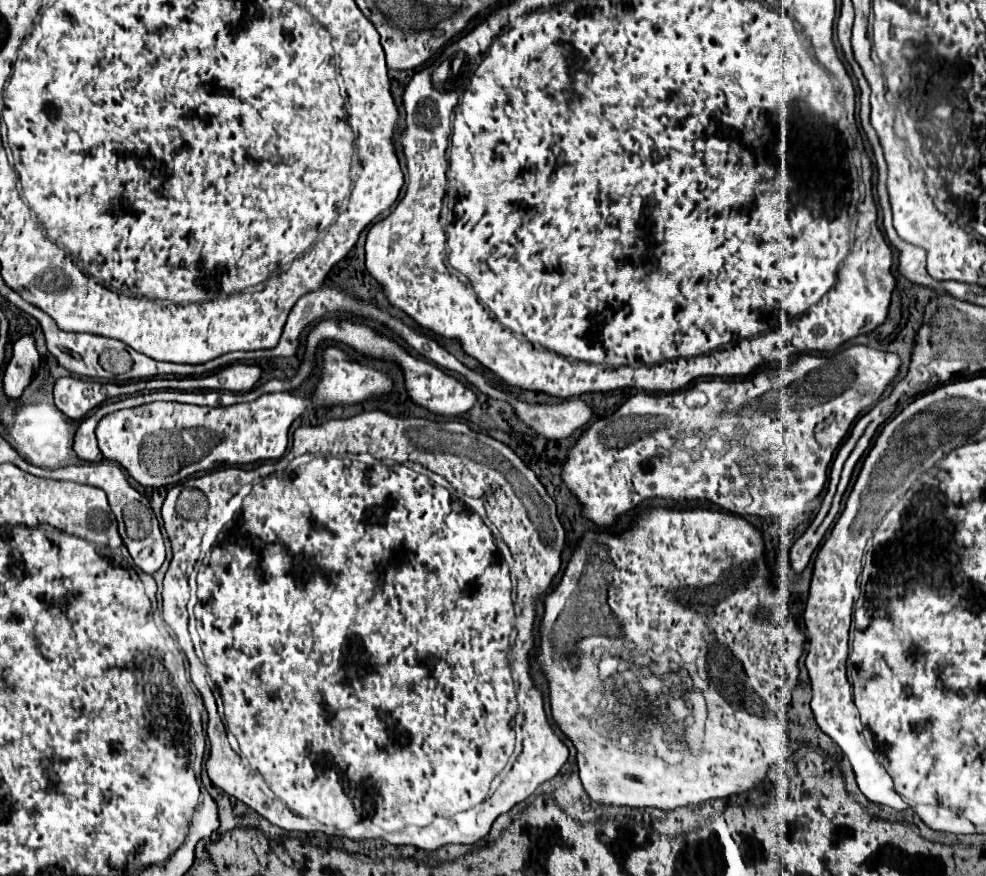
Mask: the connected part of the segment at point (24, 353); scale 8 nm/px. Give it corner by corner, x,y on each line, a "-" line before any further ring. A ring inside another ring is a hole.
23,336
13,346
13,356
3,372
3,392
9,400
17,400
27,384
31,382
35,370
39,368
39,354
33,336

